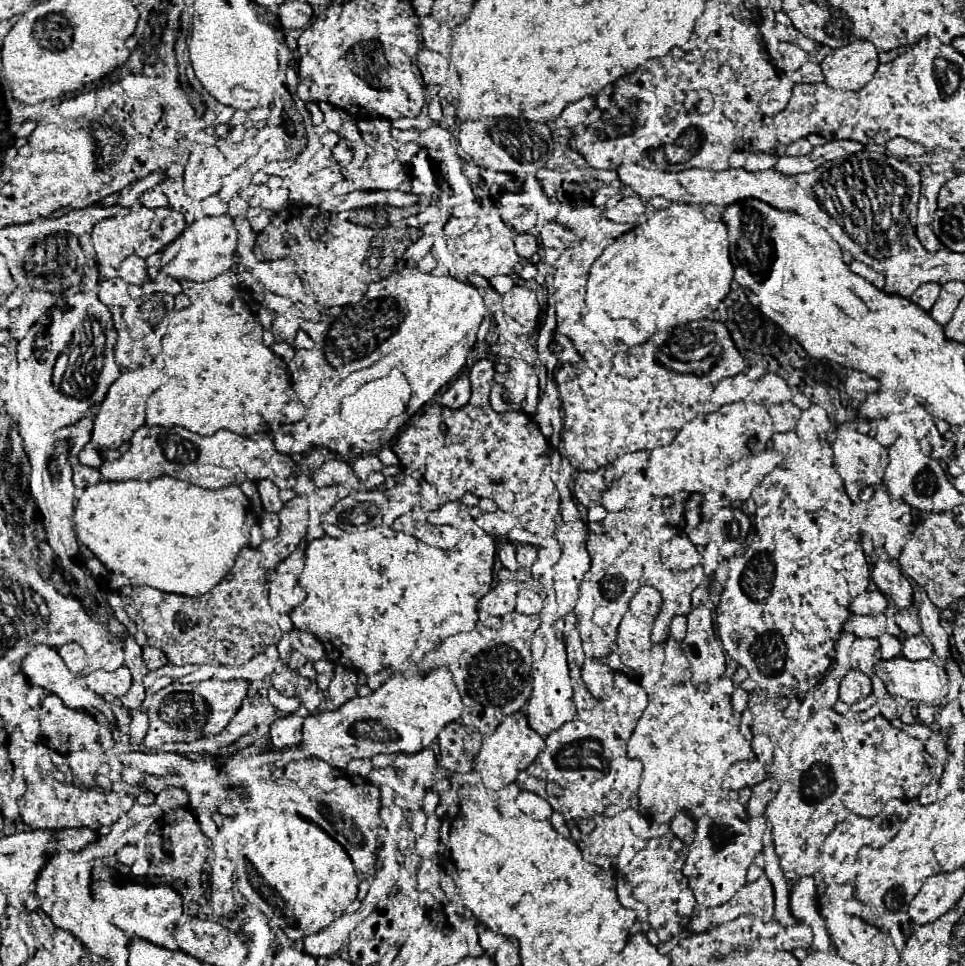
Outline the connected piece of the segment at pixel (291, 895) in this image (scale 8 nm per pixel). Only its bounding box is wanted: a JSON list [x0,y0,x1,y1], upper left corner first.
[232,814,358,942]

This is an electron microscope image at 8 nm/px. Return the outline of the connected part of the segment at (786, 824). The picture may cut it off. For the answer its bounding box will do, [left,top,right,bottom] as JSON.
[766,708,932,880]

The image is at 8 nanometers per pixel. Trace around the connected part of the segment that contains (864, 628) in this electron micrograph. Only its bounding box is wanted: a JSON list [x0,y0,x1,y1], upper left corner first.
[842,614,886,638]

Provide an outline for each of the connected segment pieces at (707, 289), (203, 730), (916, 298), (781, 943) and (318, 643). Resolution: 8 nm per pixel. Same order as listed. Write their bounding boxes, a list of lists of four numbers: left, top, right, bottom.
[[582,202,734,346],[144,680,246,750],[910,284,940,312],[774,924,814,950],[286,628,324,660]]

